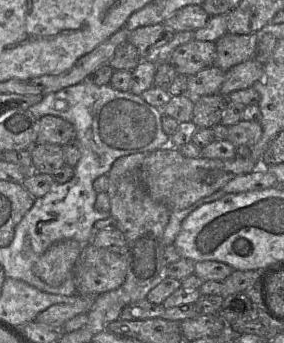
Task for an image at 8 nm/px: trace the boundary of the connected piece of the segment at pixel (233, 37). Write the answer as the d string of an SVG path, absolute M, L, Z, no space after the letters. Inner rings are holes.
M226 33L216 44L214 65L224 71L233 66L252 59L257 47L258 33L231 34Z

